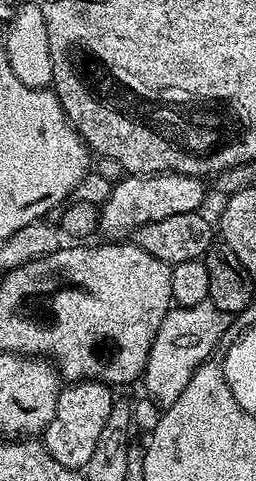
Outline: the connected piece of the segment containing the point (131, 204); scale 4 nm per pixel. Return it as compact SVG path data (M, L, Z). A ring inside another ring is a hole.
M157 172L154 176L136 176L127 174L111 188L107 201L99 208L100 233L108 241L119 242L130 237L138 228L151 222L172 217L173 214L197 212L205 191L200 177L186 176L176 172Z

